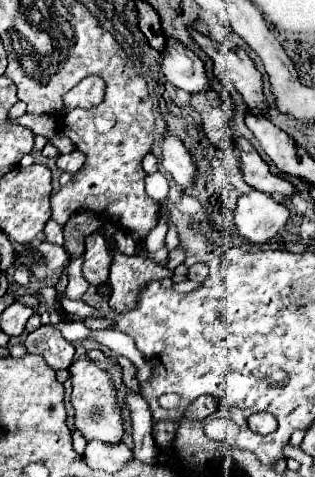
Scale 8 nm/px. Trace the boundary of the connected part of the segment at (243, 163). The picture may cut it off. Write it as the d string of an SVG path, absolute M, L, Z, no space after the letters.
M238 138L236 140L236 152L238 152L240 172L242 172L242 178L244 178L246 184L250 184L252 188L262 190L262 192L274 190L274 192L280 192L280 194L286 194L286 196L296 196L296 190L288 180L274 176L268 170L268 164L264 160L258 162L260 154L254 150L254 146L248 140Z

